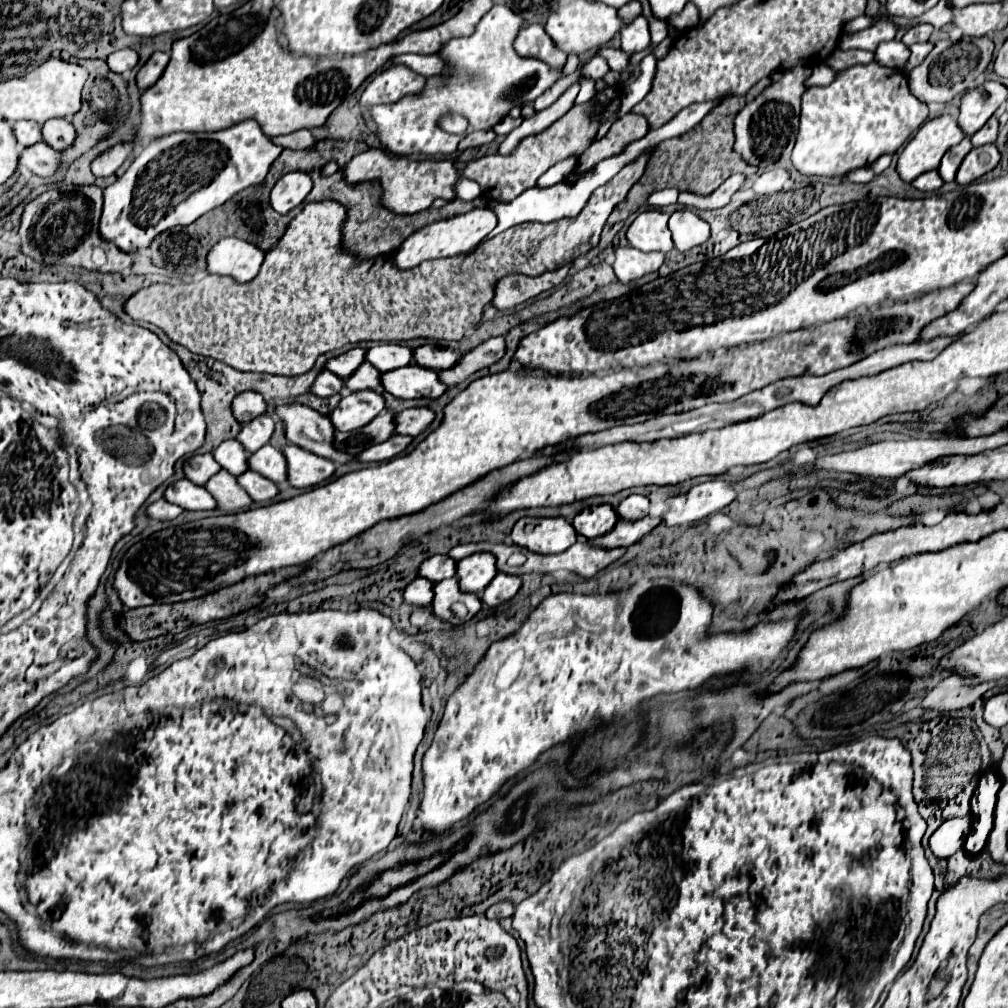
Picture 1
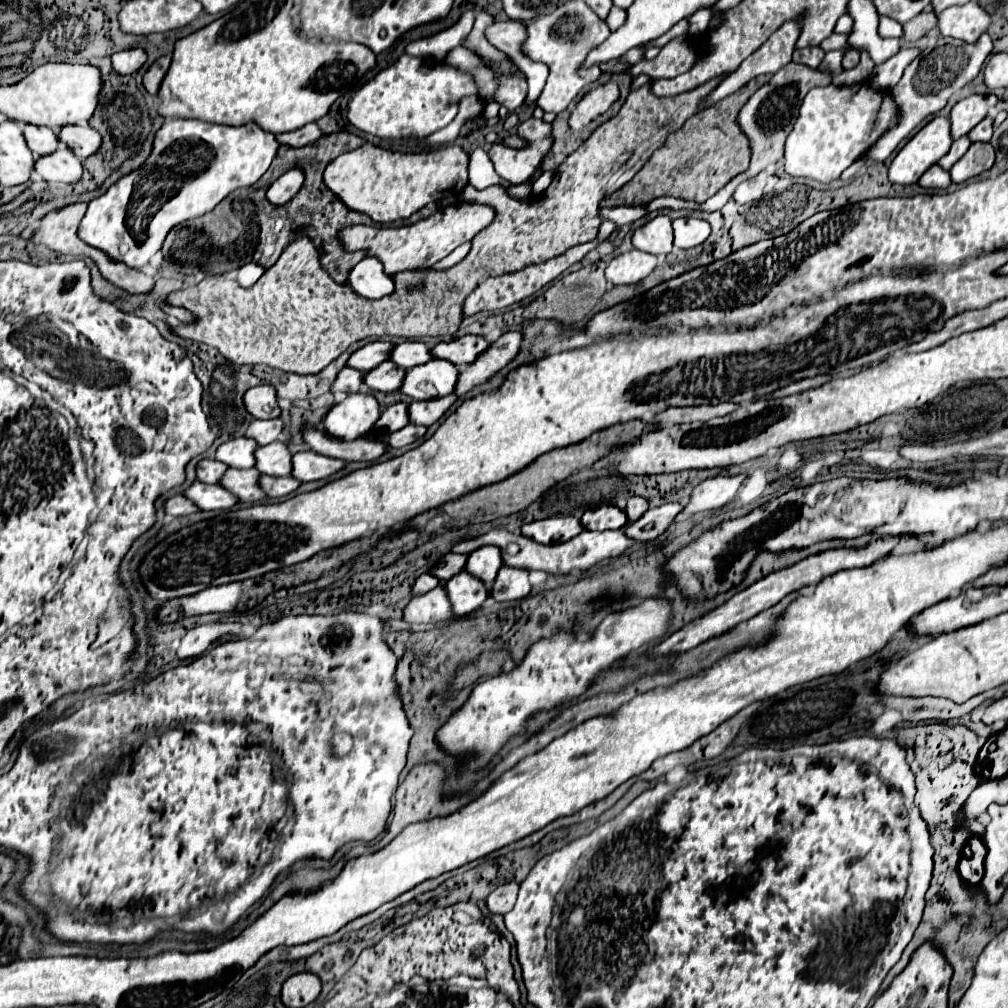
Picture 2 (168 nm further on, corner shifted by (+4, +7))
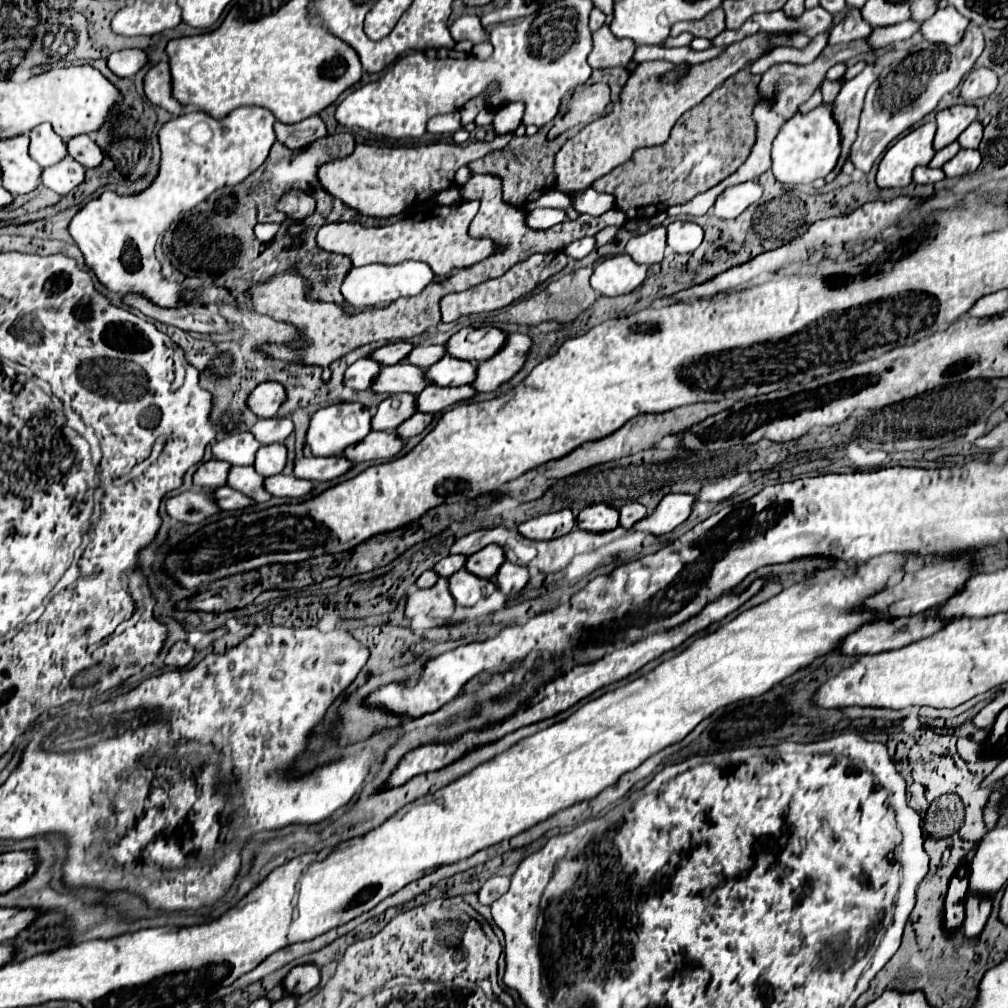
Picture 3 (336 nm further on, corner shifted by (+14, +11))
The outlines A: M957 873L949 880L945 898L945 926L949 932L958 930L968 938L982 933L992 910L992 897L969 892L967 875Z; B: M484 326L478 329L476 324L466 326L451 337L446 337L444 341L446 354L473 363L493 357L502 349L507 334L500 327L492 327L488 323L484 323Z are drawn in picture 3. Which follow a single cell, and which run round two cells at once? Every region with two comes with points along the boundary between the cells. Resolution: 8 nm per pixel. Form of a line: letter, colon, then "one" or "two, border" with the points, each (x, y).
A: two, border (969, 892), (964, 902), (964, 918), (961, 927)
B: one

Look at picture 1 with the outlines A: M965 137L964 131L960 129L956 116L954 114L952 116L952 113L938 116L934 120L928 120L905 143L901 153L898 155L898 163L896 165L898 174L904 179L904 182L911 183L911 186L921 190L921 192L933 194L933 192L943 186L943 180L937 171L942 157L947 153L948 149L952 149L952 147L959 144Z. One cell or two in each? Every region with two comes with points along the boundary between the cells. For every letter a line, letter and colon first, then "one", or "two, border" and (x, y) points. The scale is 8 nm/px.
A: two, border (936, 170), (929, 169), (924, 171), (910, 182)

